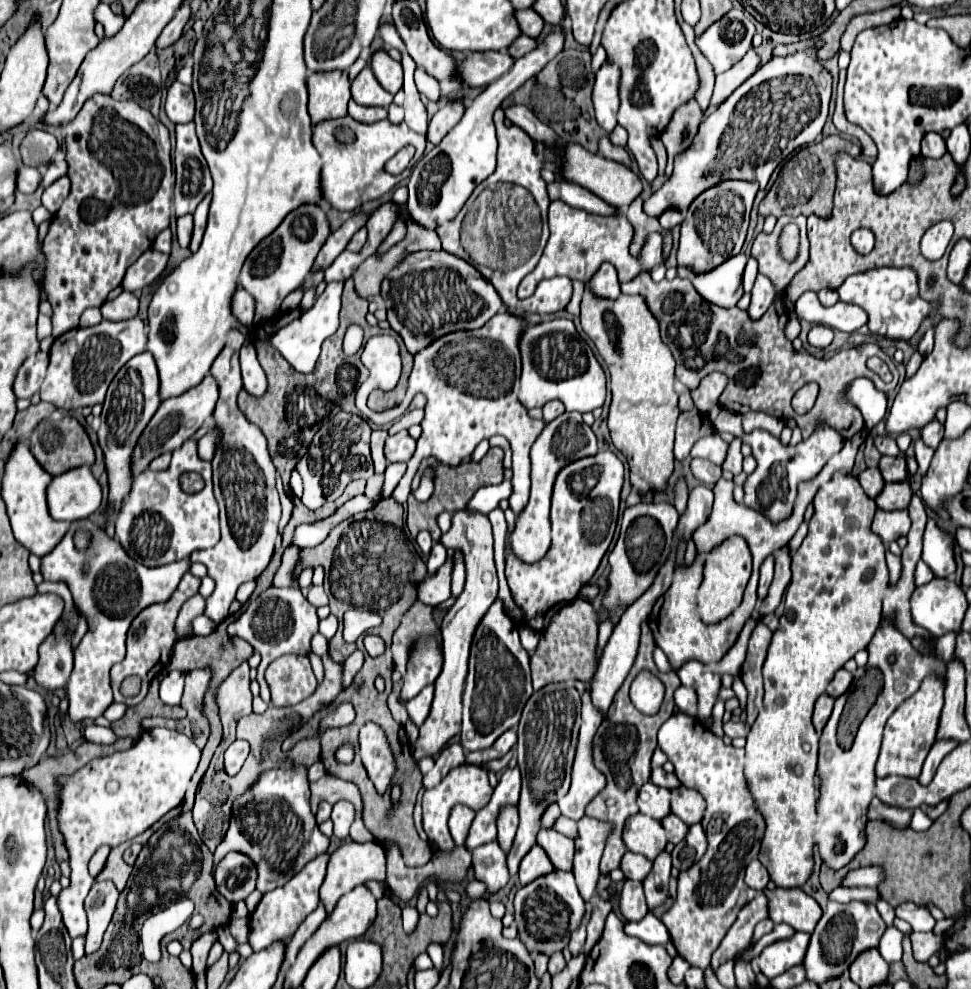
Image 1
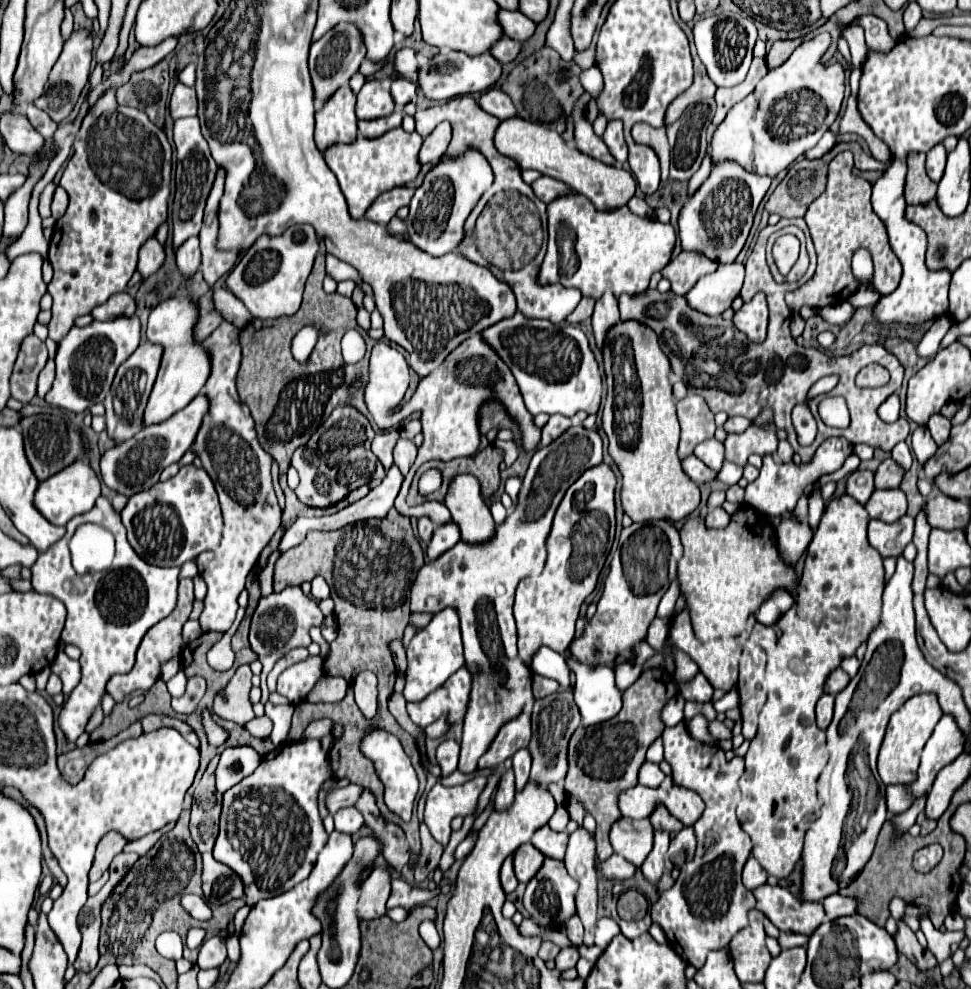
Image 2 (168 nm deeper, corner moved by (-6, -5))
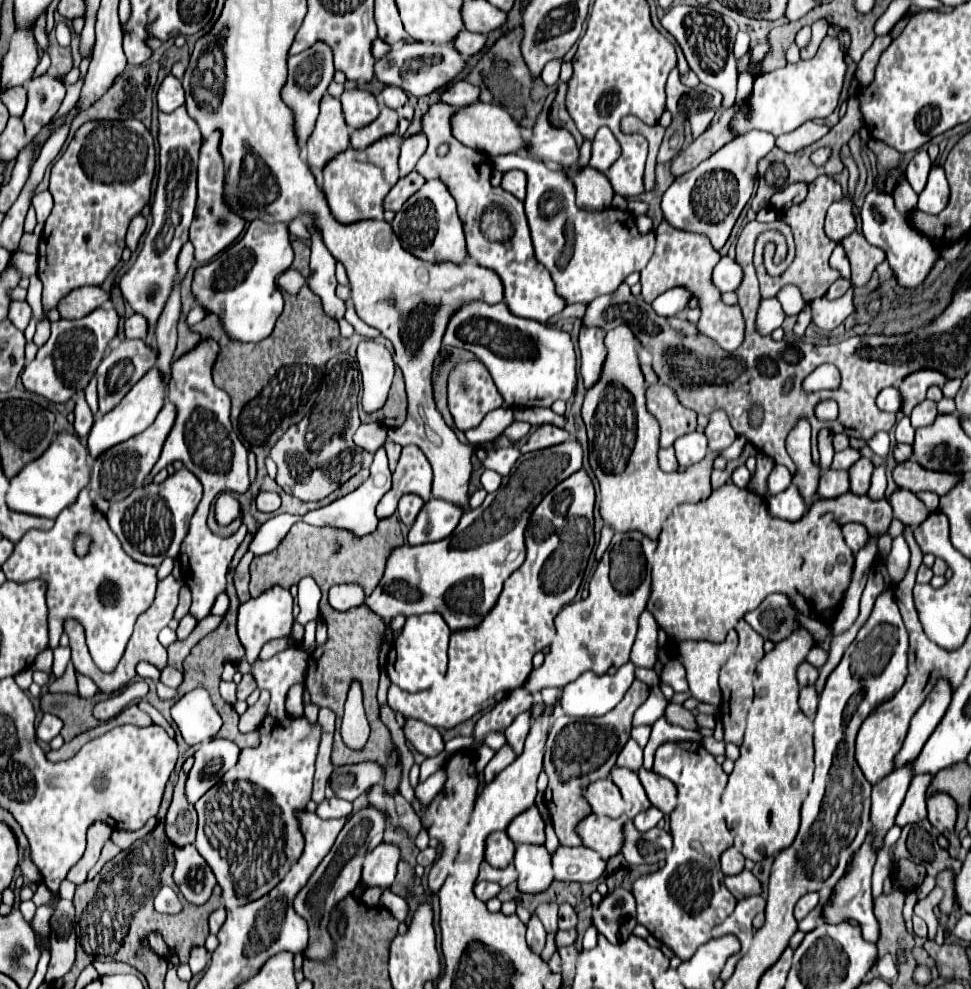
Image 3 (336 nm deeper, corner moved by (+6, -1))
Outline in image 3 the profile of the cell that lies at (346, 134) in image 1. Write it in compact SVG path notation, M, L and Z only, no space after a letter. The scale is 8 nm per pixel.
M386 135L366 149L354 149L352 145L334 155L324 167L324 193L332 215L340 223L354 223L362 219L382 219L382 199L398 181L398 153L400 137Z

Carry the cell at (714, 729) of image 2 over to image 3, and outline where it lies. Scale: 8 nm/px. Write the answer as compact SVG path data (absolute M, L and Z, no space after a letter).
M670 703L670 705L666 707L666 713L664 713L664 715L666 715L666 719L668 719L670 723L680 725L680 727L684 727L684 729L694 729L694 731L700 729L700 725L696 723L694 713L688 711L688 709L684 709L682 705L674 705L674 703Z

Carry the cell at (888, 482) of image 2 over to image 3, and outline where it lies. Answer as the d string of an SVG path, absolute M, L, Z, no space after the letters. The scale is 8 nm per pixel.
M860 457L860 461L850 467L850 491L856 495L866 495L870 489L872 471L872 461L868 457Z

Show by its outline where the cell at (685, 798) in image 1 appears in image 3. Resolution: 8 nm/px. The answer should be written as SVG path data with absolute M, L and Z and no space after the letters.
M640 769L638 777L640 777L652 805L658 807L664 815L670 815L678 805L676 785L672 781L656 775L654 771L646 771L646 769Z

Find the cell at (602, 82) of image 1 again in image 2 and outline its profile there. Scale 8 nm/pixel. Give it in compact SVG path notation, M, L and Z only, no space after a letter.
M610 121L608 127L606 127L606 133L604 133L604 143L610 151L610 155L614 155L616 159L616 165L624 165L624 161L628 159L628 145L624 141L624 135L622 135L622 123L620 121Z

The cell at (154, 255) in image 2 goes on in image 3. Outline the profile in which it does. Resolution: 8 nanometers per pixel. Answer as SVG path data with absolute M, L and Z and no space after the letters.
M138 215L136 219L132 219L132 223L128 227L128 235L126 235L126 245L128 245L130 251L136 251L138 241L140 241L144 229L146 229L146 219L142 215Z

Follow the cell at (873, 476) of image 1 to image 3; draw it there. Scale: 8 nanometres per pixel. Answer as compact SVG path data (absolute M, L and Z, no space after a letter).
M830 469L826 473L822 473L820 477L820 487L818 493L822 499L834 499L838 495L844 495L850 491L850 483L848 483L848 471L836 471Z

